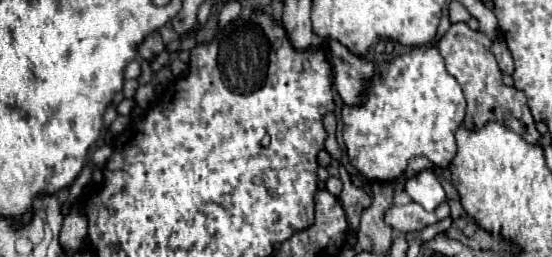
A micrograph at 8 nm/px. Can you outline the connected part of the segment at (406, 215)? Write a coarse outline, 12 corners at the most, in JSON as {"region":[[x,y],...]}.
{"region":[[416,202],[388,208],[384,222],[414,234],[450,216],[448,202],[432,212]]}

